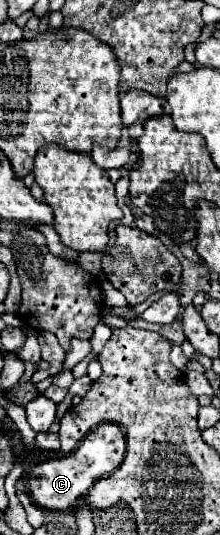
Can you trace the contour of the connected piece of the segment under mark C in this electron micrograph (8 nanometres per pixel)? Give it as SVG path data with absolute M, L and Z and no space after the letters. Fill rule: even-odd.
M101 423L87 433L87 437L79 443L79 447L59 459L49 459L45 463L37 463L29 467L29 495L33 503L41 509L53 511L73 511L77 501L93 487L95 481L113 473L125 455L125 435L121 433L119 425Z

